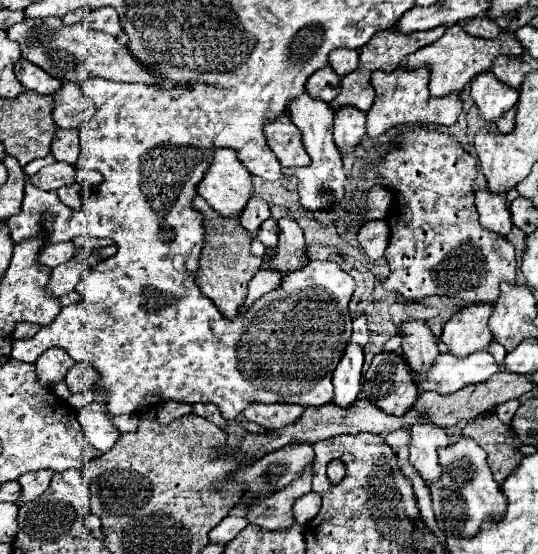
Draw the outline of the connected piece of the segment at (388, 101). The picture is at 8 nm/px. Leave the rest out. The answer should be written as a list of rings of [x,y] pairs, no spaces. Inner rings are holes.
[[[399,66],[393,72],[375,70],[371,76],[371,84],[375,88],[375,102],[371,110],[367,112],[367,134],[371,138],[379,138],[387,128],[399,126],[399,124],[413,124],[413,122],[427,122],[427,124],[443,124],[451,126],[457,122],[459,114],[463,112],[461,96],[443,96],[443,98],[431,98],[429,94],[429,68],[415,68],[407,70]]]

